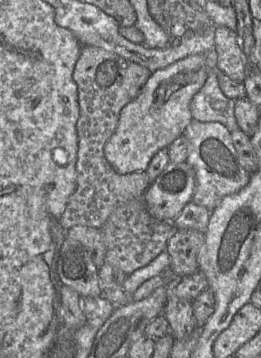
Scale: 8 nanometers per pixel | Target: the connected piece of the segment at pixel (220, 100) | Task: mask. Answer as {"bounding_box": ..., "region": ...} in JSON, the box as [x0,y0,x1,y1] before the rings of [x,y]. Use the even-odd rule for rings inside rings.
{"bounding_box":[190,72,240,132],"region":[[[215,72],[209,73],[203,87],[194,95],[190,109],[194,120],[218,122],[230,132],[240,130],[234,115],[235,100],[223,94]]]}

